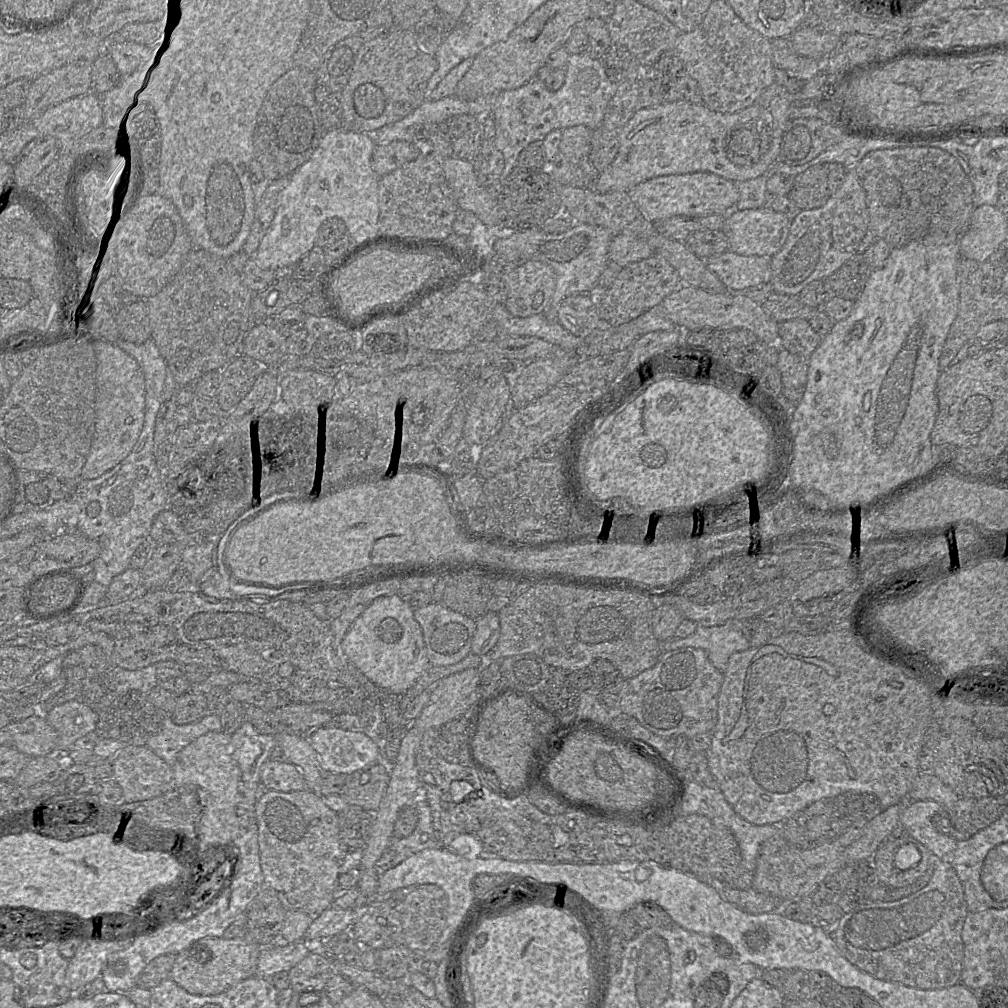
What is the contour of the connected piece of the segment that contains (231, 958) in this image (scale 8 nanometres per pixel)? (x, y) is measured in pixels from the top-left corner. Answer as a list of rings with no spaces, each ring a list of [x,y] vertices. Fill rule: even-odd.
[[[205,937],[196,942],[193,953],[184,950],[176,956],[169,978],[190,994],[217,995],[257,975],[258,958],[262,948],[247,937]],[[194,954],[198,960],[204,961],[196,961]]]

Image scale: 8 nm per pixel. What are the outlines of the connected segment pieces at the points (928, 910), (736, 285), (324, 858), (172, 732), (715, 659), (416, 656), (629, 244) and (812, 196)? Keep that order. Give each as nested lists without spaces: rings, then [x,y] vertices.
[[[940,860],[922,889],[893,901],[863,902],[844,913],[837,928],[829,935],[852,965],[876,978],[915,988],[945,988],[961,982],[964,957],[962,928],[968,913],[961,881],[949,862]]]
[[[728,250],[703,260],[730,292],[744,292],[771,279],[771,259],[768,257],[743,256]]]
[[[312,790],[260,791],[256,820],[264,886],[283,893],[289,903],[287,909],[318,916],[332,905],[339,868],[347,854],[339,845],[337,814]]]
[[[209,712],[188,724],[175,724],[170,714],[163,713],[159,729],[148,735],[145,746],[173,767],[183,748],[210,731],[221,731],[218,713]]]
[[[728,622],[716,626],[699,625],[695,632],[686,638],[672,638],[663,642],[663,652],[693,647],[706,651],[709,660],[724,673],[730,656],[750,648],[738,622]]]
[[[382,596],[351,624],[340,644],[341,653],[381,690],[400,697],[415,685],[429,666],[420,625],[404,597]]]
[[[625,234],[613,236],[608,251],[609,262],[621,268],[652,255],[654,252],[646,240]]]
[[[819,163],[794,177],[788,197],[800,210],[820,208],[838,190],[847,168],[839,163]]]

